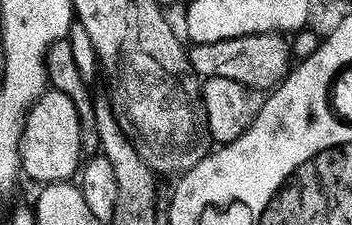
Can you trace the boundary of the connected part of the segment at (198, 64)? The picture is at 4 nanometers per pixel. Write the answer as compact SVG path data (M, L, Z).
M254 33L229 39L217 39L217 43L194 43L187 49L187 58L196 77L206 79L220 77L233 79L250 89L270 91L287 76L287 45L282 33Z

